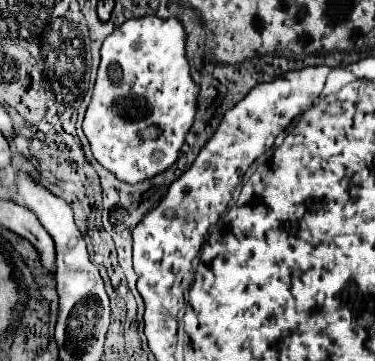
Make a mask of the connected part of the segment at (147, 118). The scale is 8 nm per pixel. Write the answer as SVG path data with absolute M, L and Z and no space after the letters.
M141 16L123 22L101 46L101 64L91 104L83 120L83 132L91 144L95 160L113 172L121 182L139 184L165 172L179 156L185 136L195 122L199 84L191 76L185 54L187 32L177 18Z

